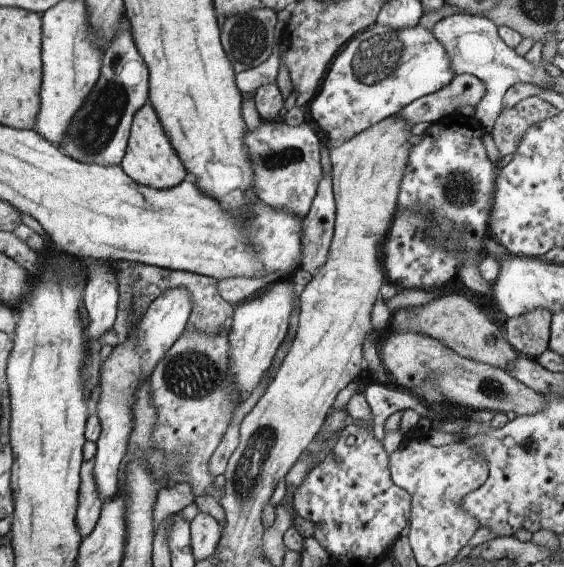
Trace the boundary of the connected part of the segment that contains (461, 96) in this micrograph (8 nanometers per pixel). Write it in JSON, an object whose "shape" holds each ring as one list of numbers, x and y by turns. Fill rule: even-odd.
{"shape":[[464,73,455,75,442,90,406,105,397,116,412,127,422,122,433,123,446,115,454,114,461,106,473,106,480,110,484,97,485,84,479,78]]}

